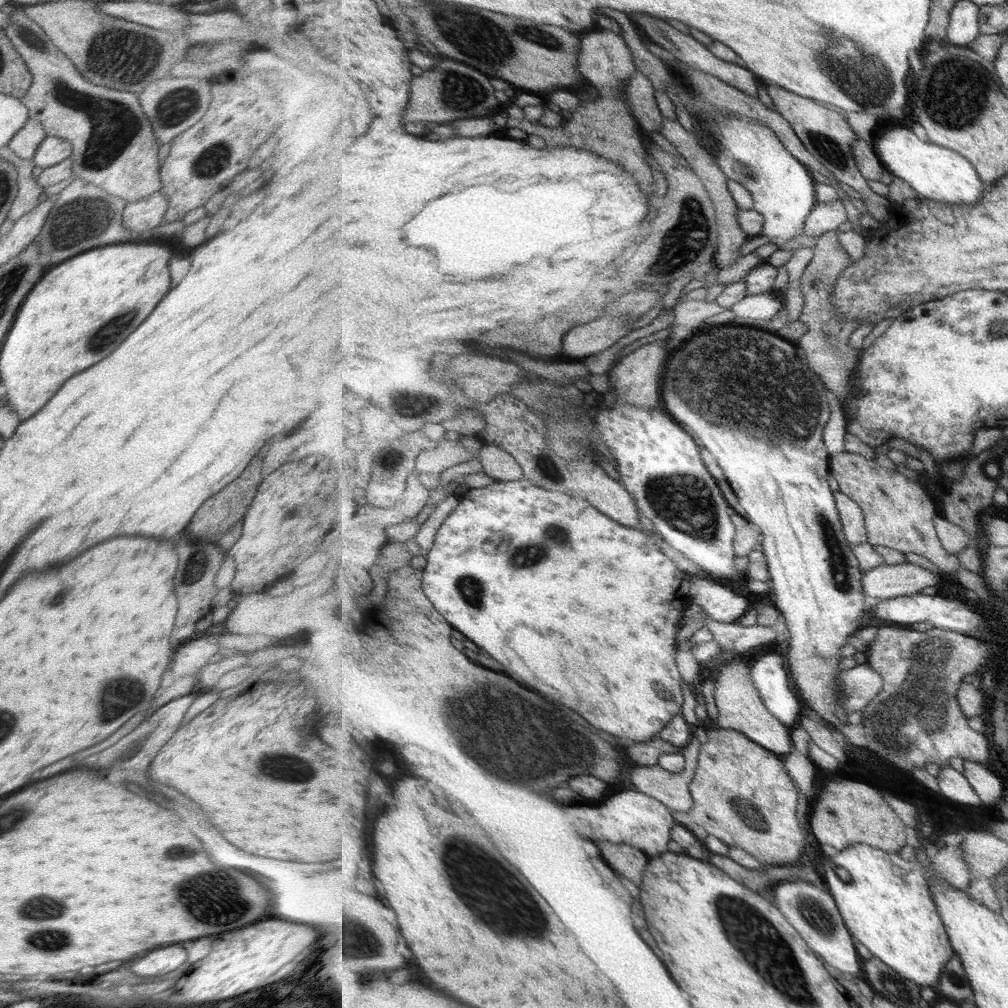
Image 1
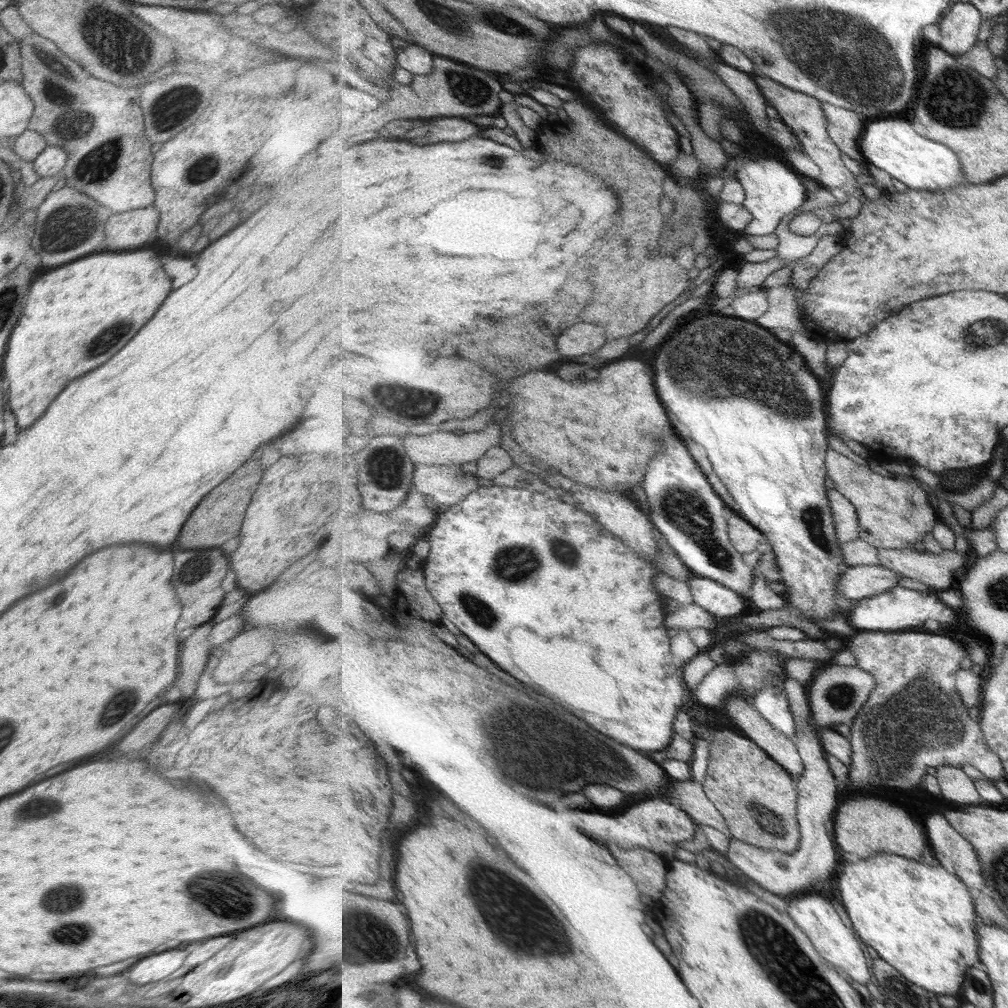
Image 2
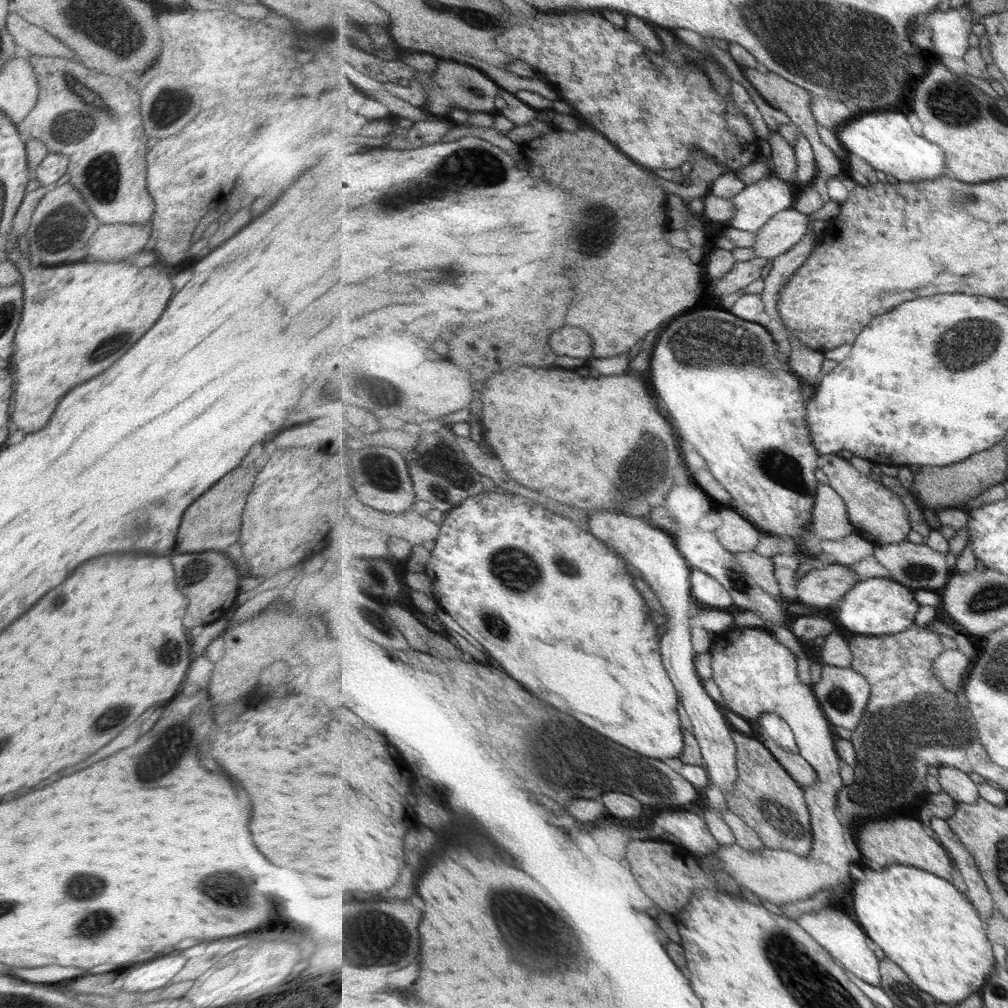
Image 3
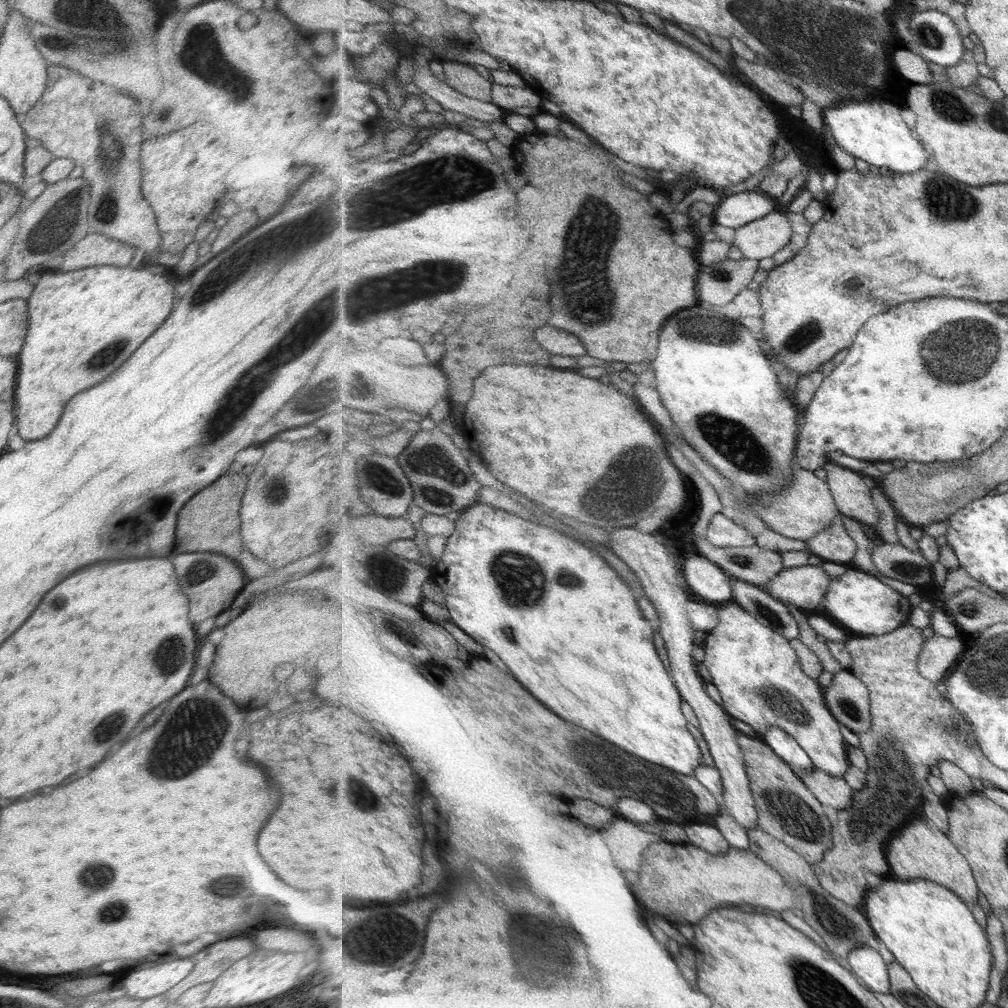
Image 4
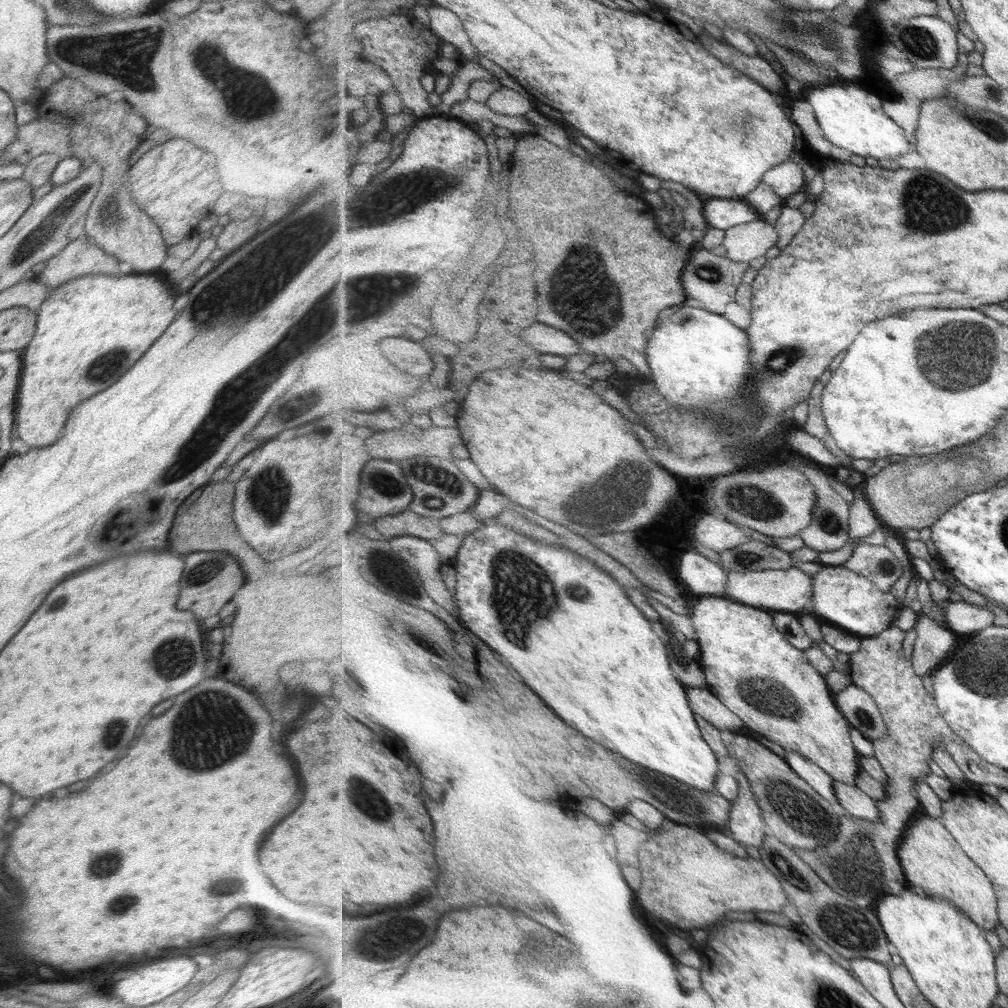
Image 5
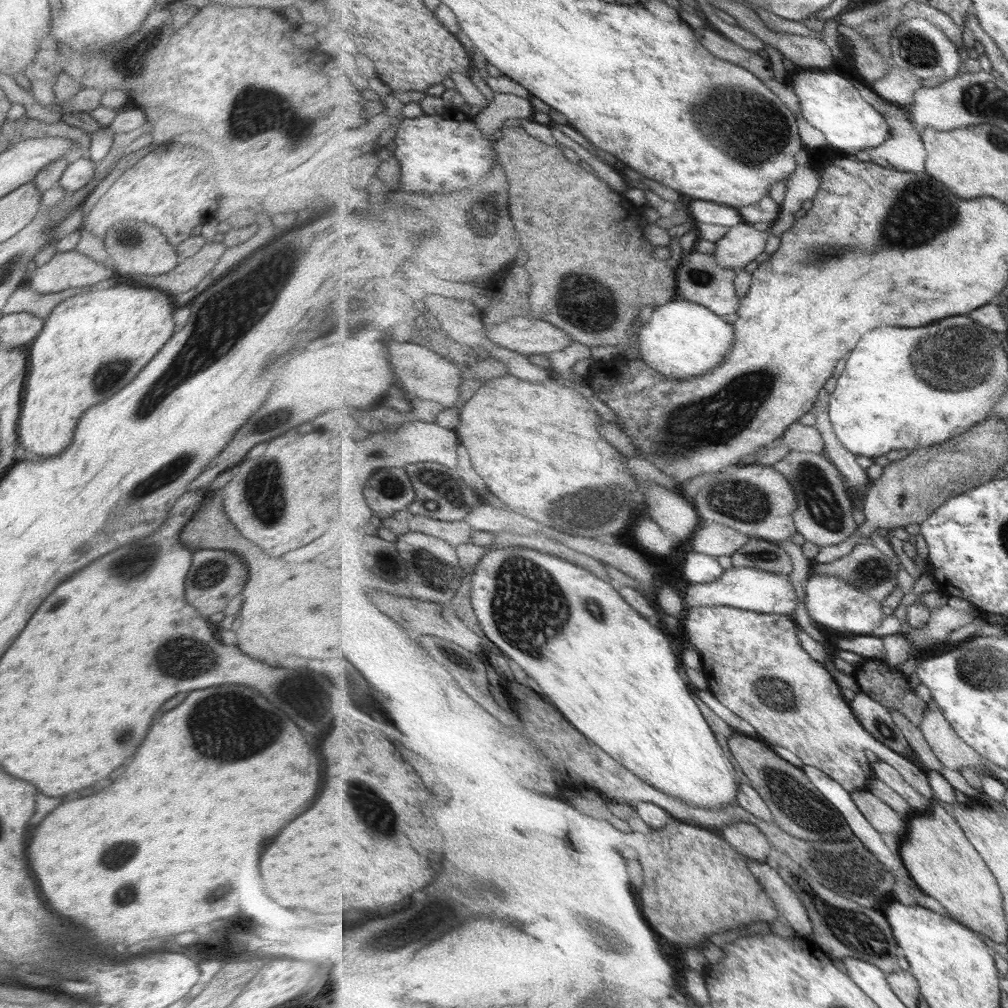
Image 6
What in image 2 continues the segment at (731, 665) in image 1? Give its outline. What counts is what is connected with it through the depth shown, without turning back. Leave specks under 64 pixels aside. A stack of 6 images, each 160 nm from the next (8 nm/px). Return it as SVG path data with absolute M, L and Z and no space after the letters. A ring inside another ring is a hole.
M737 692L729 697L724 708L726 708L728 717L736 723L739 730L742 730L741 734L743 736L756 742L757 746L760 746L767 754L770 754L778 763L781 763L781 766L784 766L793 777L797 778L801 776L805 770L805 765L797 749L796 740L785 736L783 732L779 732L779 730L758 711L753 699L745 698L745 696L741 696L739 692Z

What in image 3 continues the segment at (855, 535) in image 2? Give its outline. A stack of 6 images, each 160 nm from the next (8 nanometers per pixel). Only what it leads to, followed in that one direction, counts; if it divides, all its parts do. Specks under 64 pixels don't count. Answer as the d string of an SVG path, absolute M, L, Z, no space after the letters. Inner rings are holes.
M830 484L818 486L814 520L806 532L831 541L843 540L857 532L844 498Z

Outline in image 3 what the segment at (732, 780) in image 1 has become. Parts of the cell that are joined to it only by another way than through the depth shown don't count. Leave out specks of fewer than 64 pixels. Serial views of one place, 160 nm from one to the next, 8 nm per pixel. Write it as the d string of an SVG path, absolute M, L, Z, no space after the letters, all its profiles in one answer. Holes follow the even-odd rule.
M735 731L733 738L737 745L738 779L731 792L724 792L728 810L740 816L745 824L761 837L767 848L789 851L799 856L809 856L815 844L815 838L812 833L813 816L809 813L809 804L806 801L803 787L789 774L788 770L785 770L785 767L759 738L743 735L740 731Z

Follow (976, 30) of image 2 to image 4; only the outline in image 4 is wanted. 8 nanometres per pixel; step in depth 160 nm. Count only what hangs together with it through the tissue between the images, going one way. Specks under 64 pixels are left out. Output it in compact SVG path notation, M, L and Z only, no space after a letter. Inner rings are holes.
M927 9L915 12L908 21L914 35L905 48L913 48L926 61L935 62L947 70L954 69L965 56L963 35L955 21L944 11Z

